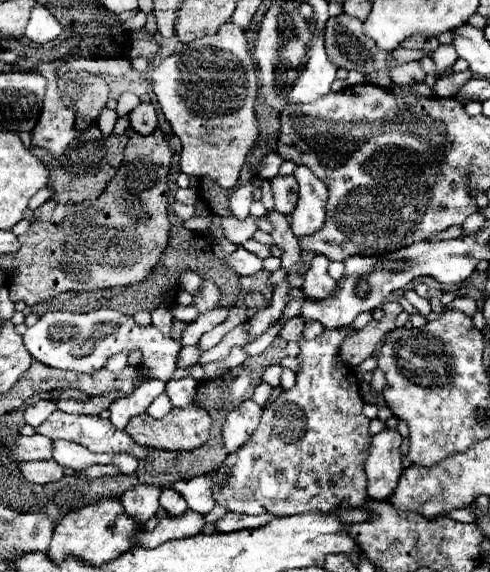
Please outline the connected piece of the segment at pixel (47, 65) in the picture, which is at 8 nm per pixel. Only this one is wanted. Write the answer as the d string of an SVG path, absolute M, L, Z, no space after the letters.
M38 62L36 72L40 72L48 80L48 90L44 96L42 114L32 132L32 144L50 150L54 156L60 156L76 138L74 112L68 110L58 96L56 62Z

